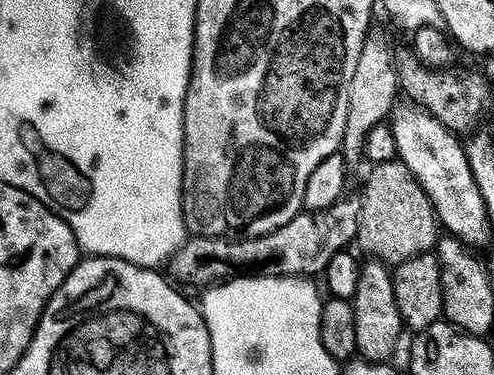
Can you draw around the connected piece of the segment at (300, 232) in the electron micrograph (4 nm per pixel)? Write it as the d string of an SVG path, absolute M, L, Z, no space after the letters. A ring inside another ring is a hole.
M346 197L325 211L306 210L295 216L287 225L283 225L283 229L270 235L258 235L246 239L190 238L169 260L168 274L178 284L194 283L195 286L201 287L200 289L208 289L222 281L244 276L245 267L254 267L257 270L254 272L262 276L279 279L324 276L327 265L331 265L331 257L356 244L361 205L360 198Z

